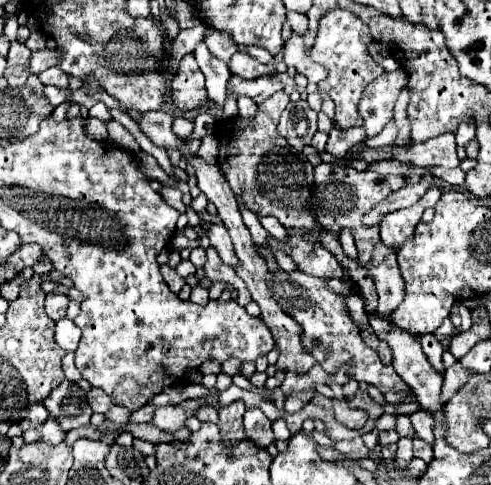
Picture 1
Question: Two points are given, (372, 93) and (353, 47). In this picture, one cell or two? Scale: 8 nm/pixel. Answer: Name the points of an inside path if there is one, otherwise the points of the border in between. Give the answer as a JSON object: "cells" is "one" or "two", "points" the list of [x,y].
{"cells":"two","points":[[362,127],[358,103],[361,99],[363,88],[376,77],[386,73]]}

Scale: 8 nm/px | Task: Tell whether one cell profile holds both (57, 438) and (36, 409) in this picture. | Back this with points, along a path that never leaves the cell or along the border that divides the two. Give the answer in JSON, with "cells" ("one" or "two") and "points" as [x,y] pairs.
{"cells":"two","points":[[24,431],[40,428],[43,424],[45,424],[46,421],[48,421],[48,417],[50,415]]}

